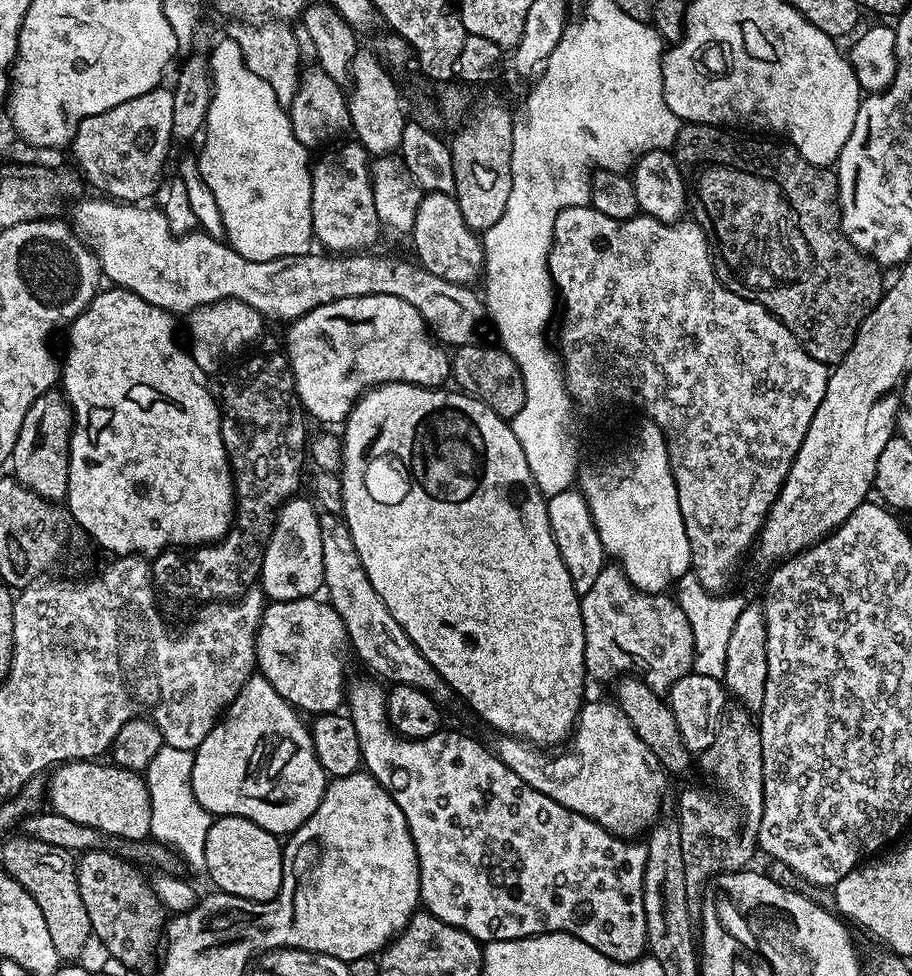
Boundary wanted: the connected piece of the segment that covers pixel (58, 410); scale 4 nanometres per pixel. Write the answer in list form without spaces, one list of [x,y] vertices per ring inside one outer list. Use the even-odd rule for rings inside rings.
[[[53,390],[42,394],[26,410],[18,442],[14,442],[10,461],[11,475],[43,500],[60,502],[68,495],[68,447],[74,427],[74,413],[63,391]]]

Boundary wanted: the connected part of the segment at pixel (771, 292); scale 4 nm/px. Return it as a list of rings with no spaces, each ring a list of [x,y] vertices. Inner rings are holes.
[[[685,123],[681,127],[674,145],[676,164],[680,168],[681,174],[686,177],[686,187],[690,193],[691,215],[696,223],[700,225],[700,229],[710,238],[710,251],[712,253],[712,262],[716,266],[716,279],[734,294],[738,294],[747,300],[756,300],[769,314],[778,317],[798,337],[800,345],[815,360],[829,366],[835,366],[851,350],[852,343],[856,340],[862,322],[871,314],[874,306],[884,296],[886,280],[884,284],[884,276],[880,273],[883,272],[881,265],[858,251],[845,238],[844,232],[840,228],[840,206],[838,203],[840,187],[836,181],[835,171],[831,167],[819,168],[810,162],[806,162],[806,158],[799,156],[796,149],[787,142],[777,142],[772,138],[739,140],[738,137],[731,136],[731,134],[736,135],[715,124]]]

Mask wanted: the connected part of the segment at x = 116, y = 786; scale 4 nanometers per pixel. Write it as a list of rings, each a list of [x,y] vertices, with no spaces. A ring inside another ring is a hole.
[[[65,761],[57,765],[49,775],[46,784],[46,798],[51,811],[62,814],[79,825],[90,826],[97,829],[101,834],[112,836],[113,839],[138,841],[143,843],[150,835],[150,794],[147,779],[138,772],[128,768],[118,767],[113,764],[100,766],[99,761]]]

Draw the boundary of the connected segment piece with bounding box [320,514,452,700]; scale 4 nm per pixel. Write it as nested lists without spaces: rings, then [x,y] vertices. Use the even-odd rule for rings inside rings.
[[[324,514],[320,517],[322,526],[322,566],[324,567],[324,588],[328,592],[327,599],[333,610],[342,618],[348,631],[351,651],[368,666],[379,679],[386,678],[389,683],[404,684],[422,689],[433,699],[451,697],[449,684],[434,670],[434,666],[426,661],[425,656],[414,642],[394,622],[394,614],[374,594],[374,586],[370,586],[370,578],[366,578],[366,570],[362,570],[362,562],[358,552],[354,550],[354,542],[350,538],[344,521],[339,515]]]

